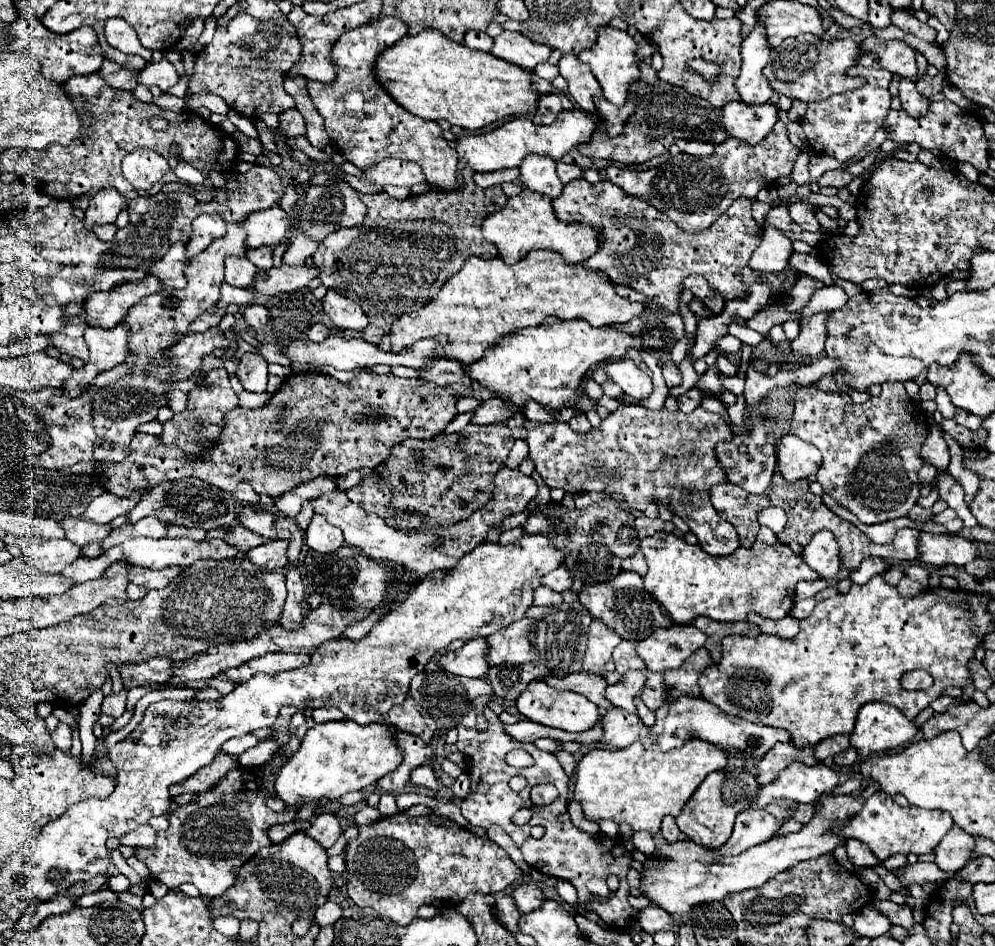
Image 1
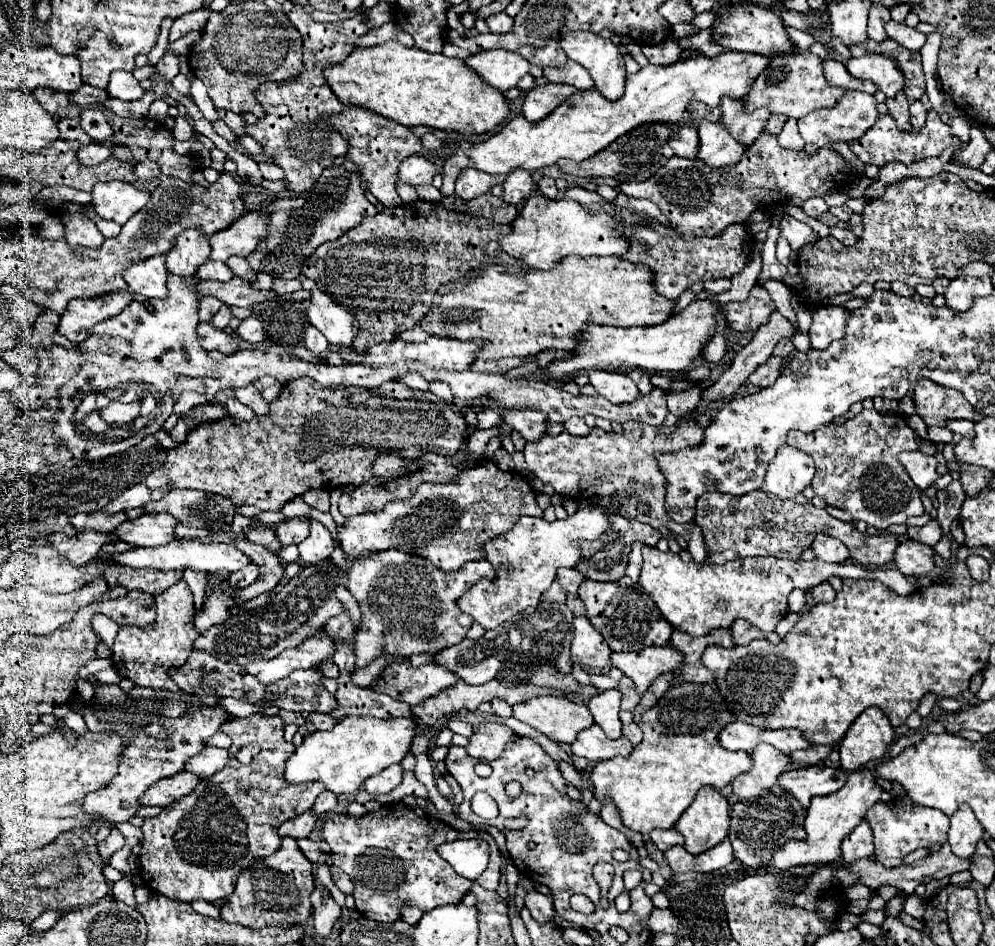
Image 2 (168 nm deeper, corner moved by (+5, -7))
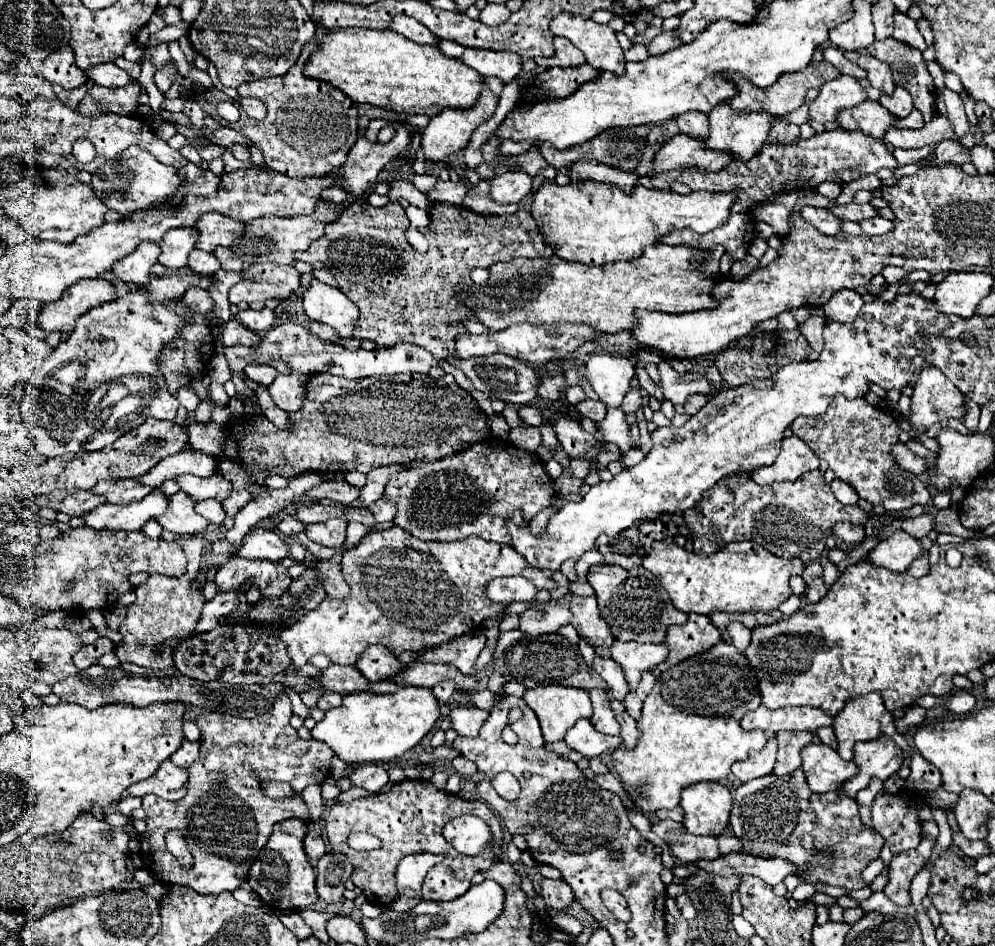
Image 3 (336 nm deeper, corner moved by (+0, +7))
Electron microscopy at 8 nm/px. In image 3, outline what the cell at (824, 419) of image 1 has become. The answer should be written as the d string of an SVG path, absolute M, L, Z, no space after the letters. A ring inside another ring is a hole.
M836 396L822 416L798 416L790 430L802 438L818 458L828 462L838 480L850 484L862 500L882 506L886 512L902 512L914 504L924 506L932 500L922 478L908 474L908 470L902 470L902 466L892 460L890 450L902 432L896 416L890 410L868 404L866 398L846 400L844 396Z

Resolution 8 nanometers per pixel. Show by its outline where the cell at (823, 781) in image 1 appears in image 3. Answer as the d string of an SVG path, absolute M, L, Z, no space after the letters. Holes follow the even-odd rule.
M808 744L802 748L802 770L810 790L816 794L836 790L836 786L858 772L854 762L842 760L836 750L824 744Z

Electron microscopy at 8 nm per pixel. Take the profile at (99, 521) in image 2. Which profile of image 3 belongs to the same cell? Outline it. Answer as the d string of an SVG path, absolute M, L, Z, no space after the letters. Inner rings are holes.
M116 480L110 484L104 498L108 504L122 504L124 506L130 502L140 502L150 492L152 492L150 486L142 486L136 480Z

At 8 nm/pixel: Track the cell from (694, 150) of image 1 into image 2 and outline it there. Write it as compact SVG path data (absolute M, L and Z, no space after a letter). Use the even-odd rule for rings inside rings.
M681 126L671 138L669 146L673 148L675 156L681 158L691 158L693 152L697 150L697 130L693 126Z

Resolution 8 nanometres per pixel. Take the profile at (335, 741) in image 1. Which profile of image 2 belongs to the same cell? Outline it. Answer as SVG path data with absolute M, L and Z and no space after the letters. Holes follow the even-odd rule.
M345 716L333 730L313 732L295 754L287 760L285 780L291 784L301 784L309 780L321 780L327 790L335 794L351 794L361 788L361 784L391 764L399 764L411 750L411 742L417 734L417 724L413 718L373 718L373 716Z

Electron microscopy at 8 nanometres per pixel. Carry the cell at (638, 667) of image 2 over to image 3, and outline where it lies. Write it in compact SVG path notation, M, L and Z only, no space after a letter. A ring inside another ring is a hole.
M614 642L612 658L624 668L630 690L634 690L640 682L644 670L652 670L668 658L668 648L662 644L640 644L640 642Z

